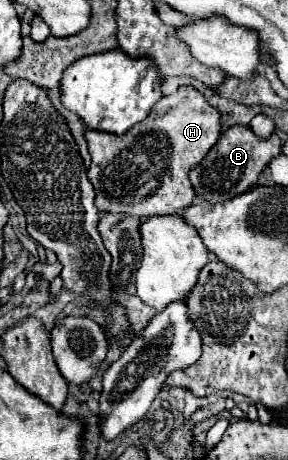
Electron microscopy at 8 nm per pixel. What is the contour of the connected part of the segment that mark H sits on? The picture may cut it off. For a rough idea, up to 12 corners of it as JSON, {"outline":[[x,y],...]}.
{"outline":[[193,86],[123,136],[85,130],[97,210],[179,214],[219,112]]}

